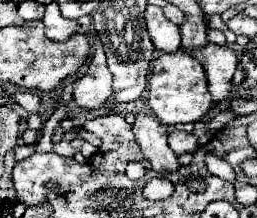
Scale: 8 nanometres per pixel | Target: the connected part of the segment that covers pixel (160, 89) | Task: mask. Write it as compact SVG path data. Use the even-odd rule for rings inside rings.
M187 51L163 53L153 61L151 79L149 79L149 107L153 109L155 117L165 125L175 123L197 123L207 117L213 99L207 87L207 75L201 63L191 57Z

